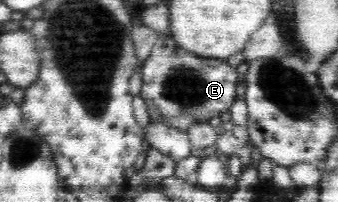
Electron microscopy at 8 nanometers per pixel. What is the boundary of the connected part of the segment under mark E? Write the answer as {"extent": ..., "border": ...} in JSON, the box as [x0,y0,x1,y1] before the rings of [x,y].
{"extent":[140,33,238,131],"border":[[[161,33],[149,58],[140,64],[143,84],[140,96],[145,101],[151,122],[158,122],[186,131],[195,123],[204,123],[213,116],[219,116],[222,112],[229,110],[231,104],[235,102],[237,94],[238,74],[234,67],[231,67],[223,60],[215,58],[203,58],[192,52],[187,52],[176,45],[168,33]]]}

